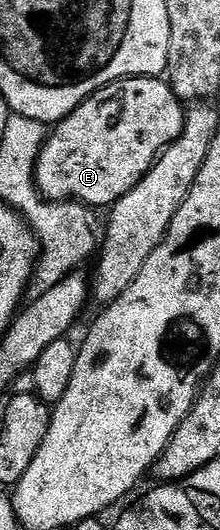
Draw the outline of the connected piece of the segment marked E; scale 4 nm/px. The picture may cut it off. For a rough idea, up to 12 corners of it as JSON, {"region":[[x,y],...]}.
{"region":[[170,81],[111,82],[54,123],[48,202],[110,208],[181,136]]}

